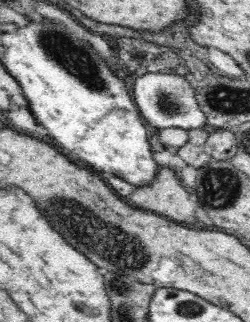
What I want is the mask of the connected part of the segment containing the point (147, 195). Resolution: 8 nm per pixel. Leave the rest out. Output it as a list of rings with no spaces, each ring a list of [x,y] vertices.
[[[159,165],[155,178],[148,185],[137,187],[127,201],[139,209],[192,227],[197,222],[197,203],[189,199],[188,189],[175,175],[173,168]]]

